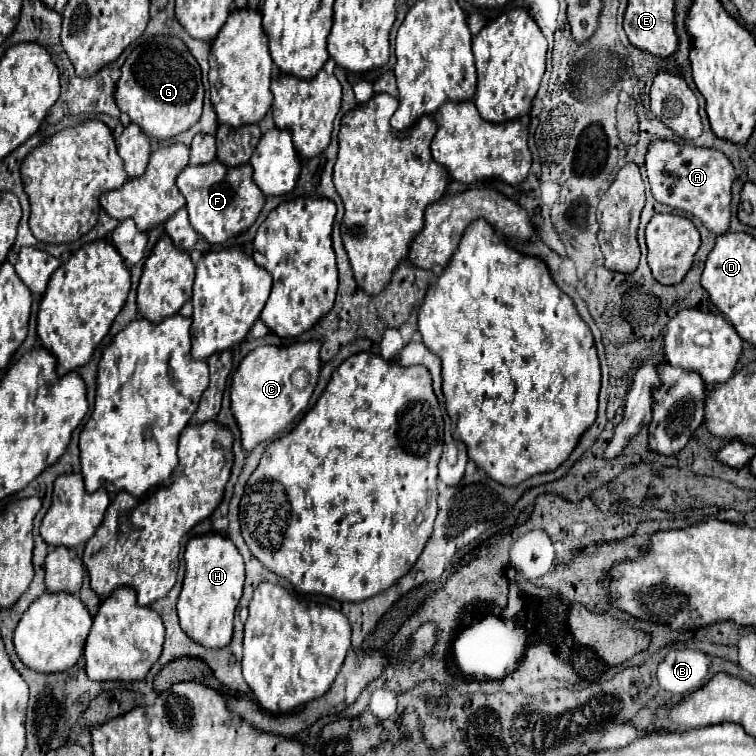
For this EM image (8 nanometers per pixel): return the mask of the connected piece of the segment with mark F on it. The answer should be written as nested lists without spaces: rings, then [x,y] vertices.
[[[214,160],[202,166],[186,166],[176,178],[176,186],[186,198],[186,210],[190,214],[192,228],[210,244],[220,244],[230,236],[246,232],[256,222],[266,202],[266,196],[252,180],[250,164],[230,168]]]

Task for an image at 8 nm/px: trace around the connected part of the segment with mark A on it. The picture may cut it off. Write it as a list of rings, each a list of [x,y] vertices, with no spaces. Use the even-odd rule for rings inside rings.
[[[652,138],[646,152],[646,176],[652,188],[652,196],[670,208],[684,210],[692,216],[698,216],[704,226],[716,236],[728,232],[730,222],[730,202],[732,202],[732,180],[734,166],[724,156],[724,152],[716,148],[694,146],[690,142],[672,142],[666,138]]]

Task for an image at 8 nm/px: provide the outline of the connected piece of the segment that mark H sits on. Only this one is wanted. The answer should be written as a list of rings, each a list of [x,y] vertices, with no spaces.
[[[204,534],[188,540],[184,550],[186,576],[178,596],[182,630],[206,648],[224,648],[232,640],[234,612],[244,586],[244,560],[224,534]]]

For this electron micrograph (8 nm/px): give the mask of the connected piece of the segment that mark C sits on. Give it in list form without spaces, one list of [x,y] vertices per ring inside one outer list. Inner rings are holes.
[[[310,340],[292,344],[288,348],[260,346],[252,350],[246,358],[242,358],[230,384],[230,408],[240,428],[240,442],[246,452],[254,450],[258,444],[266,440],[272,440],[306,410],[320,372],[318,352],[320,352],[318,340]],[[300,368],[304,368],[310,376],[308,386],[304,390],[292,388],[292,374]]]

